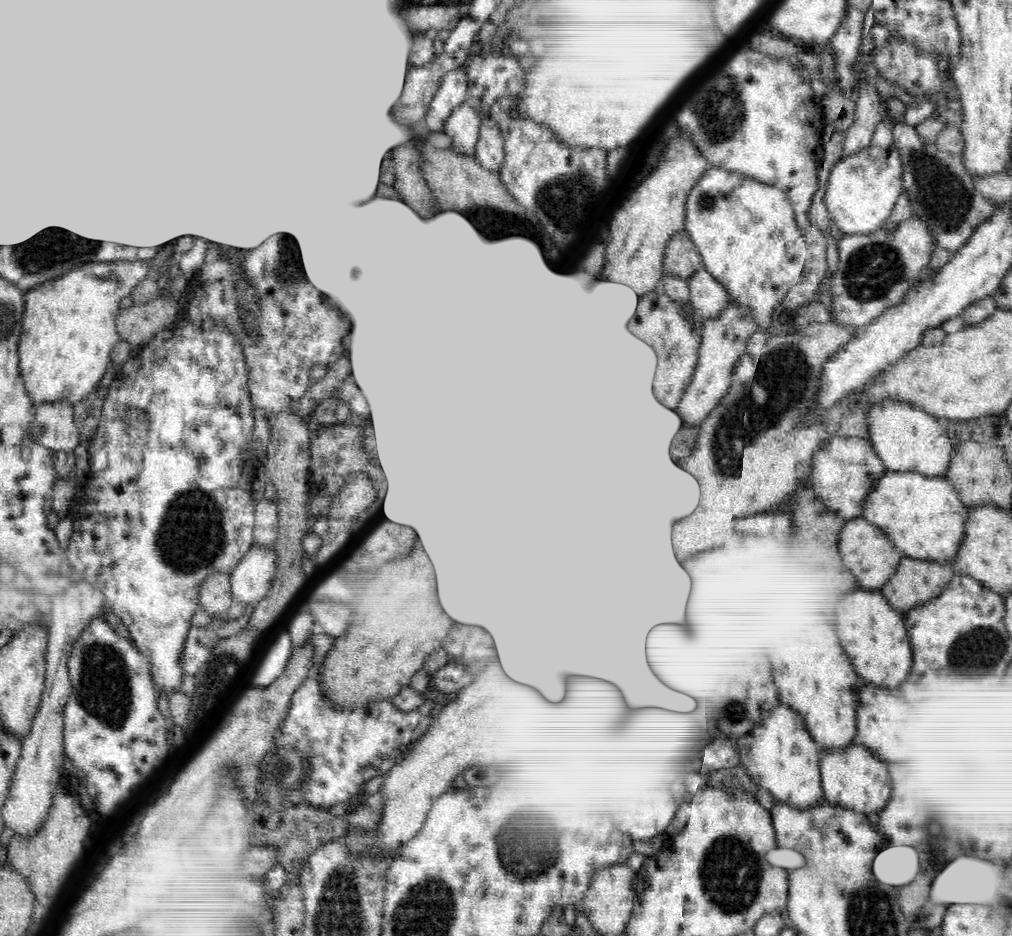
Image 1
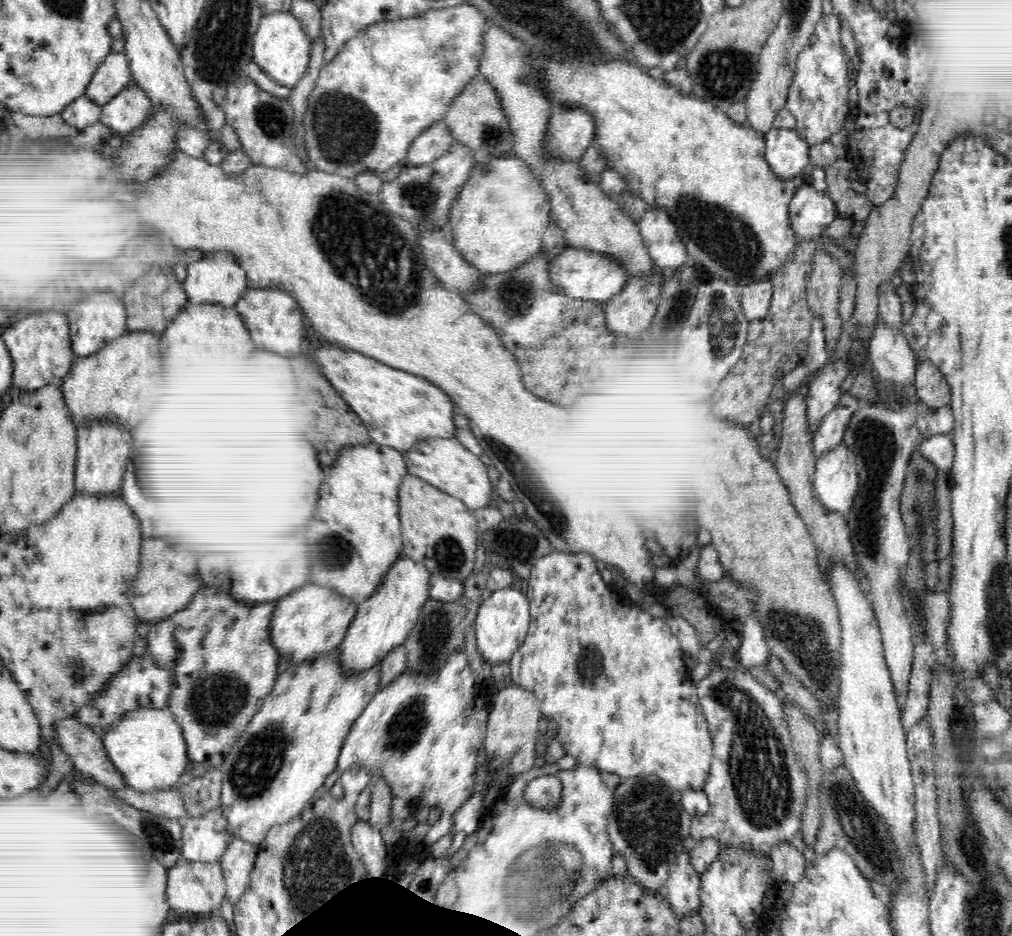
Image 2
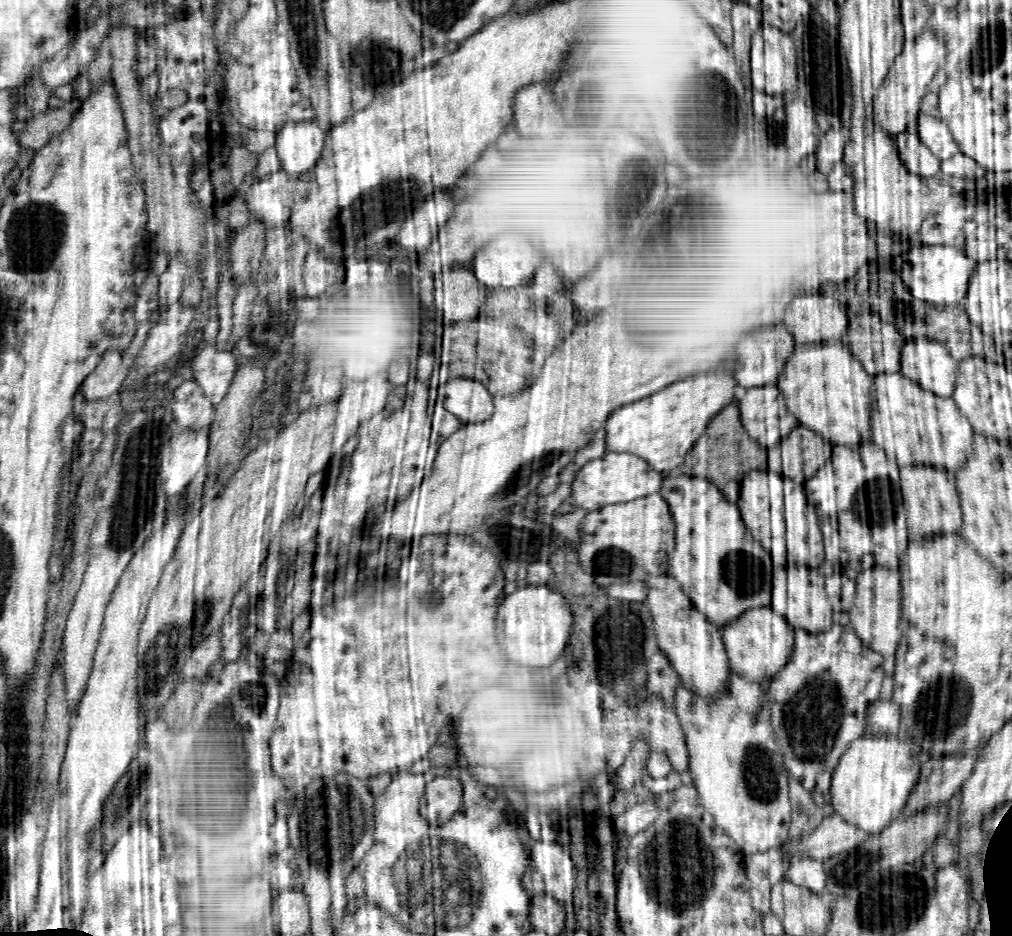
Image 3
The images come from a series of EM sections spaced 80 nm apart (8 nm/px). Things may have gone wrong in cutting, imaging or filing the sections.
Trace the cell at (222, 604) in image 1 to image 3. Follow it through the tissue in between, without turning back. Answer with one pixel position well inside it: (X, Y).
(110, 374)

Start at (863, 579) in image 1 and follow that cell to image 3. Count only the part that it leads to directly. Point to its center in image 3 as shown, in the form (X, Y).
(763, 410)

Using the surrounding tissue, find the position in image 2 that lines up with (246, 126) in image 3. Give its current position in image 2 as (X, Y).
(831, 140)

